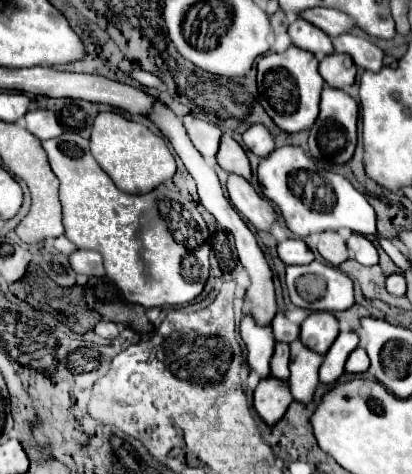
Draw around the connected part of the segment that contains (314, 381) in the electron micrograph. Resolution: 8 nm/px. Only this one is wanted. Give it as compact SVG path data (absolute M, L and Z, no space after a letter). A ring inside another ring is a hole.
M300 339L290 345L290 393L294 401L308 405L314 397L318 385L318 367L322 365L322 355L304 347Z

